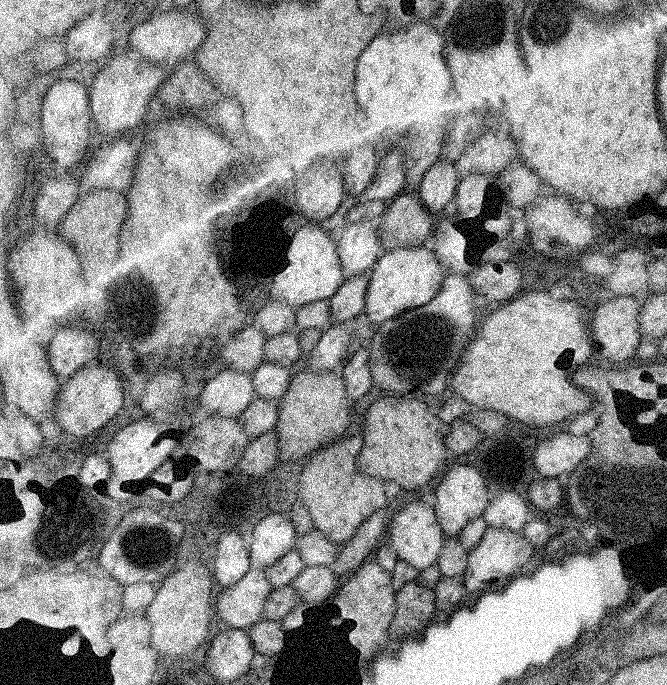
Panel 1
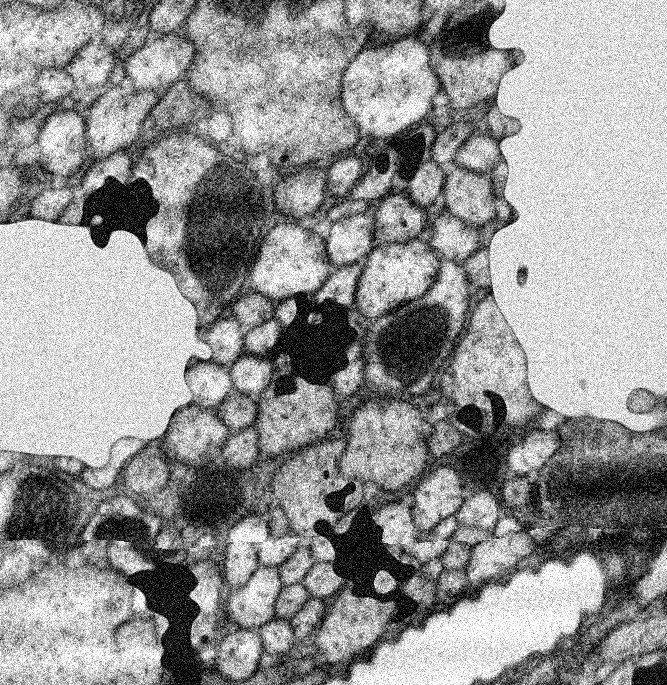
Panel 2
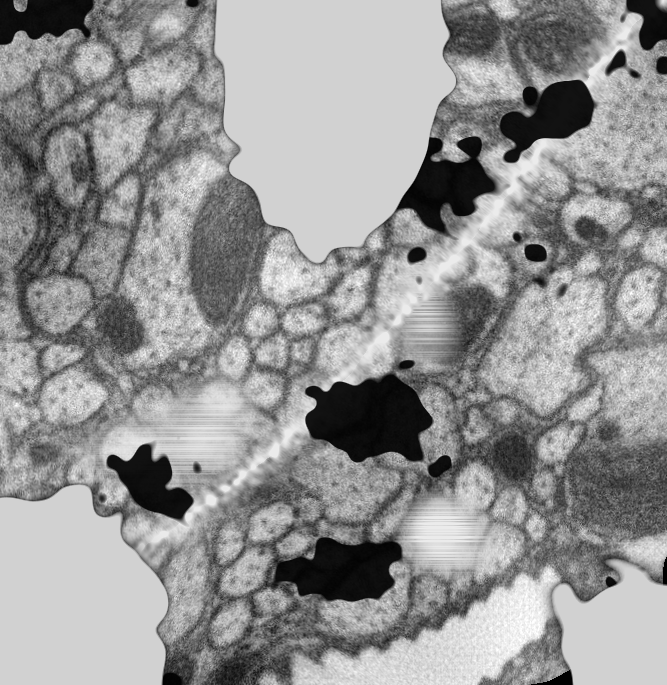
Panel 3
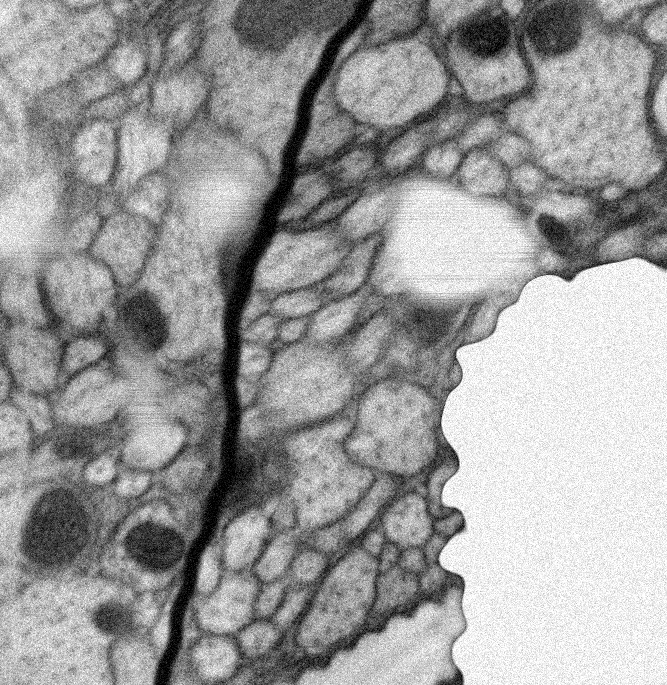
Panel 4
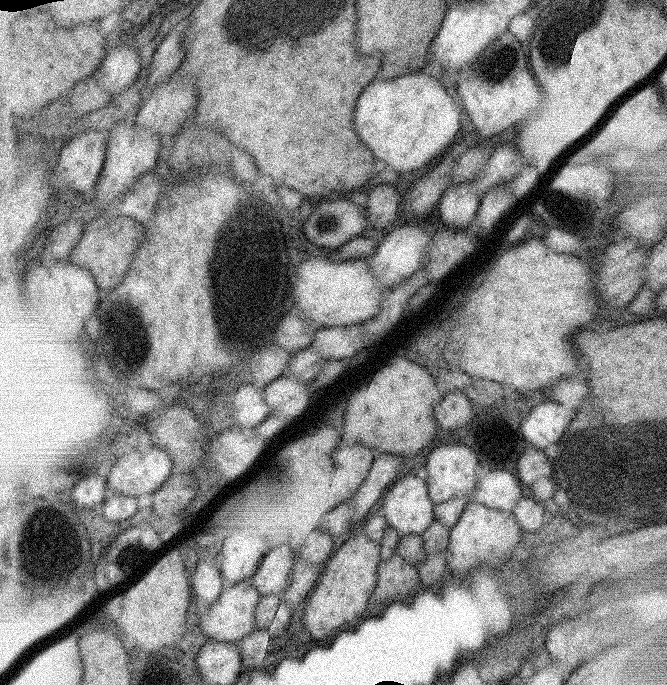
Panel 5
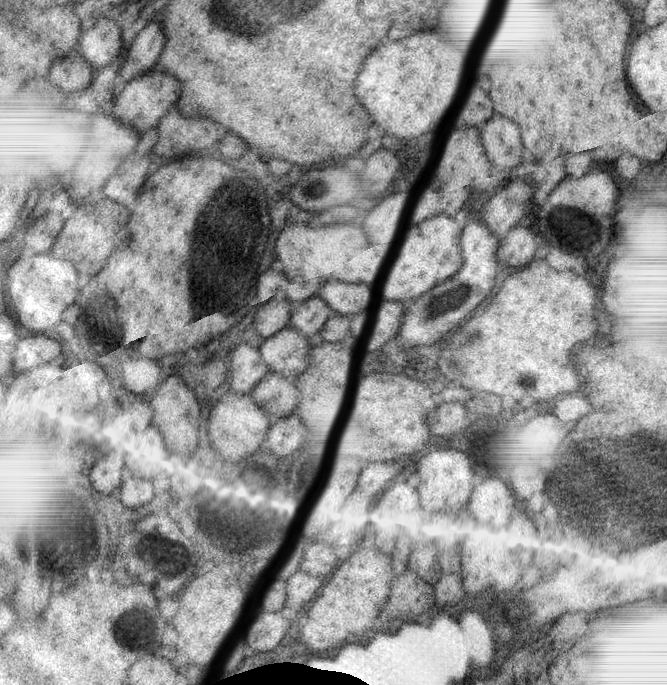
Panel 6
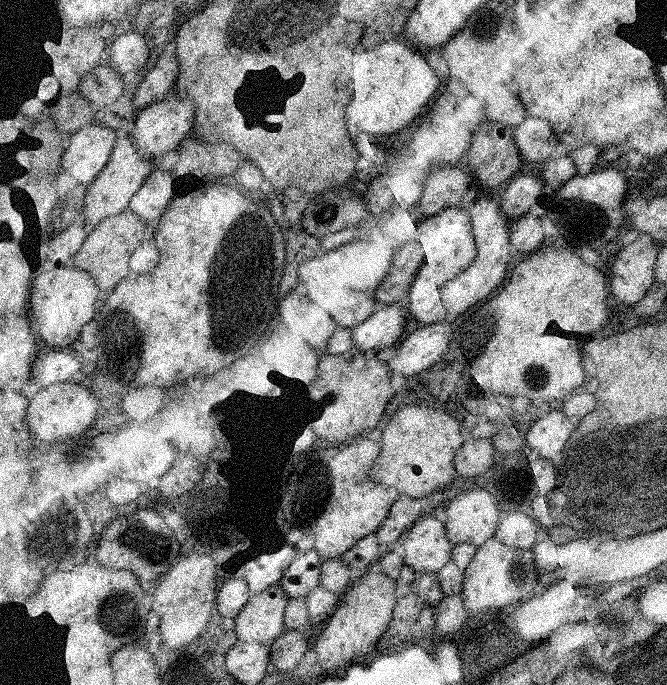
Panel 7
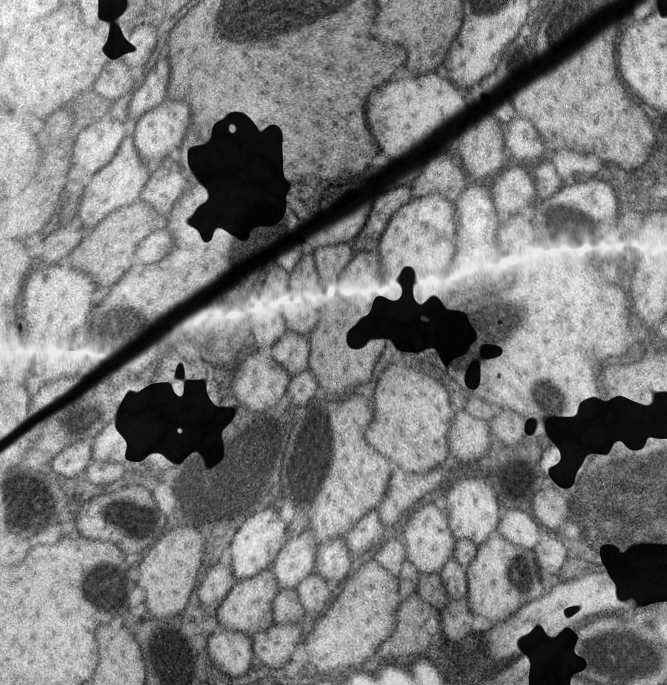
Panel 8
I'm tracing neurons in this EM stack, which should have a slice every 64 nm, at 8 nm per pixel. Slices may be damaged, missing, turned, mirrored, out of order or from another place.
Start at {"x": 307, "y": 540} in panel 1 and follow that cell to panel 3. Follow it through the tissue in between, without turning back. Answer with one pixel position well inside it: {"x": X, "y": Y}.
{"x": 354, "y": 537}

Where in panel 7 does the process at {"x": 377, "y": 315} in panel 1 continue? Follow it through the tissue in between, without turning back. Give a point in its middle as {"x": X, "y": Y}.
{"x": 443, "y": 246}

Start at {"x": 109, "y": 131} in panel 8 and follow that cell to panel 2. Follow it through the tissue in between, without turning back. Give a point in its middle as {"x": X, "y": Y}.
{"x": 64, "y": 141}

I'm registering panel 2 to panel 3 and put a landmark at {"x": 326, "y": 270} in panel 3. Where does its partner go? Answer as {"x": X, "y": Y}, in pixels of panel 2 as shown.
{"x": 323, "y": 266}

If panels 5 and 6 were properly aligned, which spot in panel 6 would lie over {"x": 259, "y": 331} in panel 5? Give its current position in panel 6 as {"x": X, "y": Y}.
{"x": 231, "y": 295}

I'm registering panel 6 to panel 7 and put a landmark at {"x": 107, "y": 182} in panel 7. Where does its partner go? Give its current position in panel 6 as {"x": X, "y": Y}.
{"x": 85, "y": 168}

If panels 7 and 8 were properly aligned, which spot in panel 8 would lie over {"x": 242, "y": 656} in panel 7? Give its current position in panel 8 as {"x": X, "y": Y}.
{"x": 223, "y": 644}

